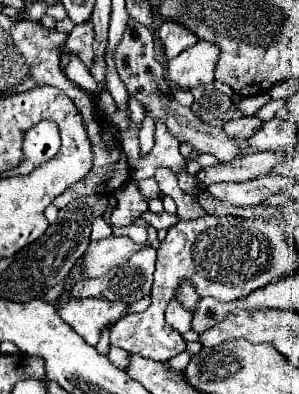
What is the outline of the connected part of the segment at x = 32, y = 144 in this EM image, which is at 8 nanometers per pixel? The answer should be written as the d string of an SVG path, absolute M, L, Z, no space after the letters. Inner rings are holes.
M44 119L36 127L28 129L28 135L24 135L24 163L20 163L18 173L30 173L36 167L42 167L48 159L56 157L58 149L58 127Z

